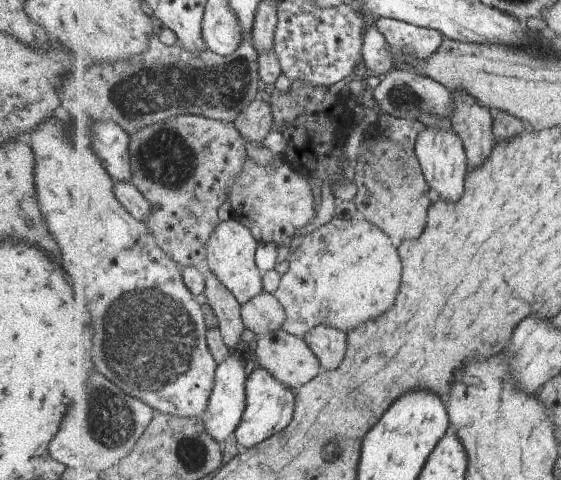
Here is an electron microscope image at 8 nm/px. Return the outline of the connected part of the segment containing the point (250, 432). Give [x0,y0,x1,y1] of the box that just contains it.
[235,367,296,449]

